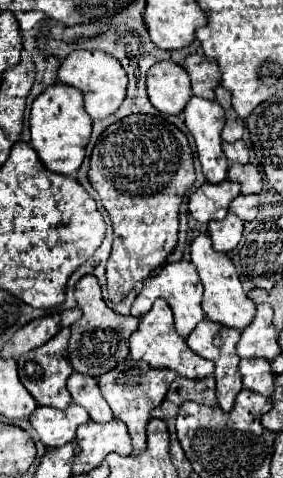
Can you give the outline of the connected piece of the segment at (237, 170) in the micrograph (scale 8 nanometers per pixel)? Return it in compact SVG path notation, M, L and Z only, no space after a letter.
M231 164L227 178L241 184L241 194L259 194L263 190L263 176L253 164Z

